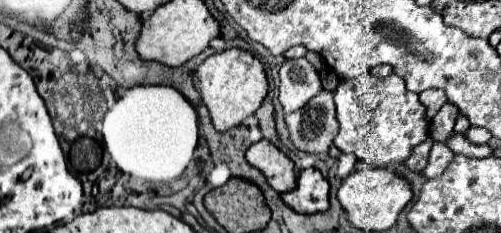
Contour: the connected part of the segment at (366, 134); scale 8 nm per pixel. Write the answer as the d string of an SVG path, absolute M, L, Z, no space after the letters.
M362 74L354 80L342 80L336 88L336 112L340 132L334 138L334 146L344 154L356 154L370 166L392 166L402 164L412 154L412 148L430 138L430 124L426 108L418 100L418 94L406 88L400 76L376 78Z

